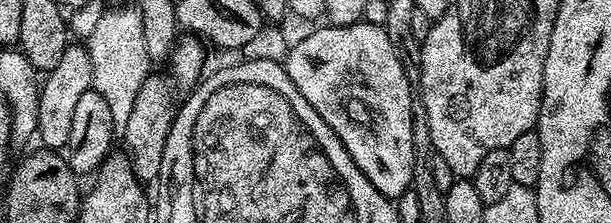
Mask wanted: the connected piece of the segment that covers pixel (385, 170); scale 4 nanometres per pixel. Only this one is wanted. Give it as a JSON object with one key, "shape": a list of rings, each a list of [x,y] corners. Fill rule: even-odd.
{"shape":[[[364,21],[346,27],[324,25],[318,31],[302,37],[289,49],[283,66],[291,77],[295,89],[303,93],[305,100],[323,117],[326,125],[339,137],[355,165],[390,201],[396,201],[413,186],[412,149],[413,103],[415,107],[415,87],[409,83],[404,66],[397,56],[397,48],[391,43],[384,27],[376,27]]]}

